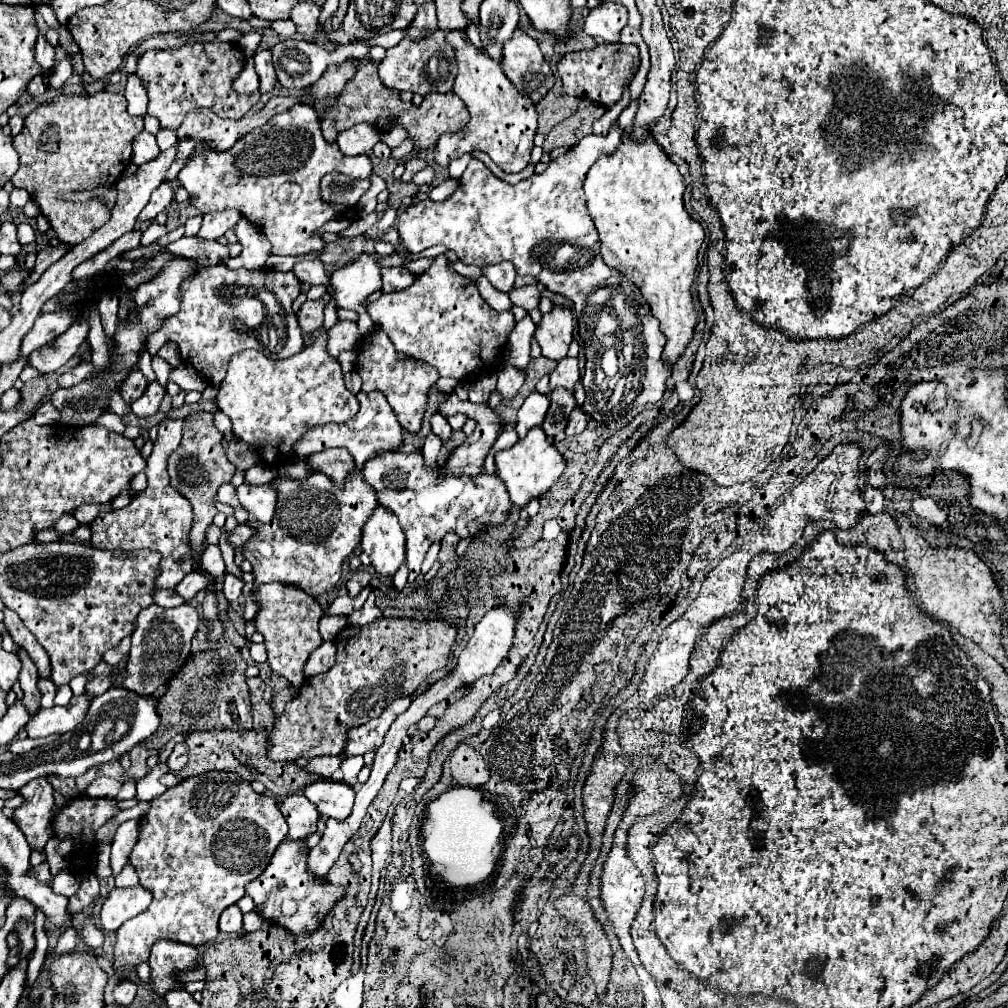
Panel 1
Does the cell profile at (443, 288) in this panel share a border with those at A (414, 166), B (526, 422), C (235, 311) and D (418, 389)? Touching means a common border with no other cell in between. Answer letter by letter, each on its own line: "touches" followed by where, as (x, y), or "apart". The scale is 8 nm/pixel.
A: apart
B: apart
C: apart
D: touches (429, 364)

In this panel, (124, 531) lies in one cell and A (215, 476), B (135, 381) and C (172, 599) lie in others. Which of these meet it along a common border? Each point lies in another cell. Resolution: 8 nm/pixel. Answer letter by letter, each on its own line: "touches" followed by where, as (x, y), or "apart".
A: touches (186, 499)
B: apart
C: touches (164, 588)

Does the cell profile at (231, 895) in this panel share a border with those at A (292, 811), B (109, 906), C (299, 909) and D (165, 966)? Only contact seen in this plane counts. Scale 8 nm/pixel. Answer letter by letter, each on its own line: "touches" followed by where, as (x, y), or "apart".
A: touches (284, 818)
B: touches (141, 911)
C: touches (266, 866)
D: touches (174, 941)

